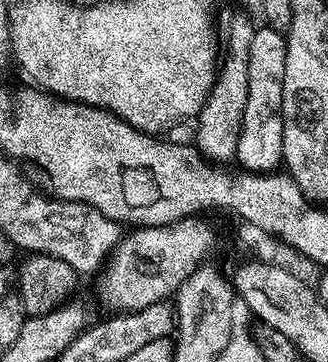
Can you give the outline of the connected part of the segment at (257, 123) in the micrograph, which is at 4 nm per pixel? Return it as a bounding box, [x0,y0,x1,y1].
[236,25,286,172]

